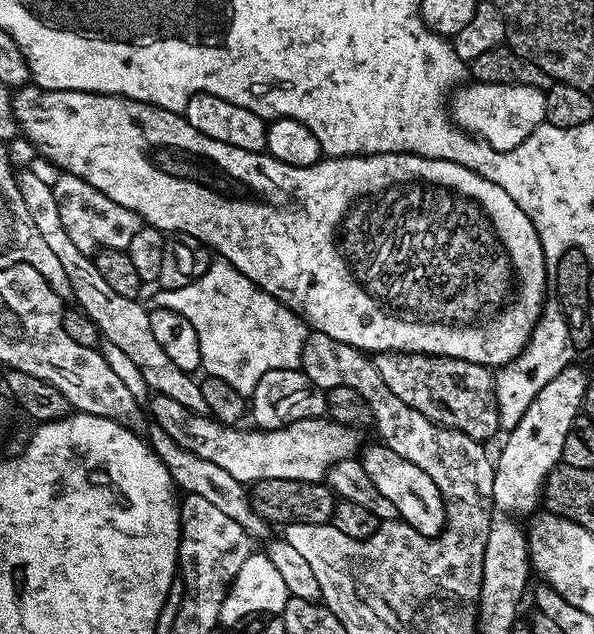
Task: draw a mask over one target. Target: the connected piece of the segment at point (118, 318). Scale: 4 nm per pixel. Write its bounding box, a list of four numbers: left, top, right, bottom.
[18,171,208,413]

